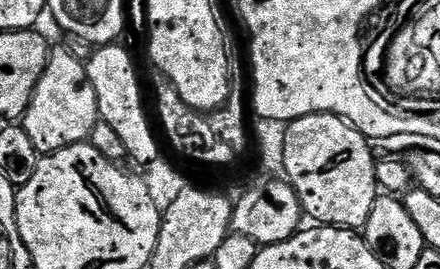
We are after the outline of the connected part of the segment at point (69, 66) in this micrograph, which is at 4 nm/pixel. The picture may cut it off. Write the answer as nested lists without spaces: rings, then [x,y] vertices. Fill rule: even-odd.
[[[51,49],[48,64],[40,76],[40,84],[36,84],[36,92],[32,92],[32,104],[28,104],[28,112],[20,123],[24,132],[28,132],[32,144],[36,144],[39,155],[55,154],[72,144],[89,142],[90,133],[96,128],[99,120],[96,88],[92,88],[92,80],[88,80],[86,62],[76,59],[66,49]]]

